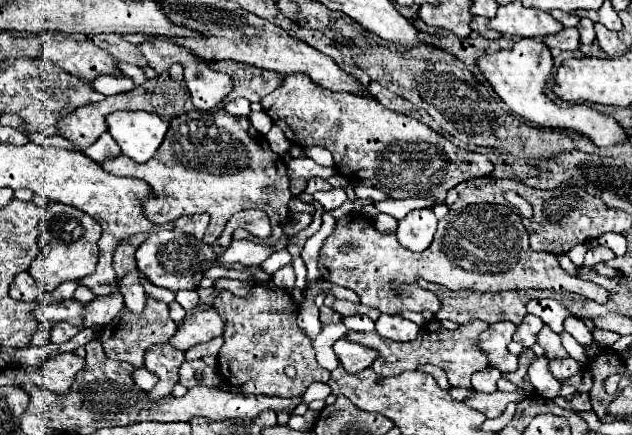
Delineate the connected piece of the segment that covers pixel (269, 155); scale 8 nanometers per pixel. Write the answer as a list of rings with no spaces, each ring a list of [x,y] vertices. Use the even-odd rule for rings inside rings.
[[[192,110],[170,120],[168,134],[156,150],[154,158],[136,164],[130,158],[110,156],[100,164],[116,176],[134,176],[150,186],[152,196],[144,202],[144,214],[150,222],[164,226],[184,214],[208,212],[210,224],[204,234],[206,244],[214,244],[226,222],[240,210],[264,210],[272,224],[272,236],[266,244],[276,244],[282,236],[282,226],[288,222],[288,202],[292,198],[284,160],[268,146],[266,136],[256,132],[246,116],[230,116],[224,110]]]

